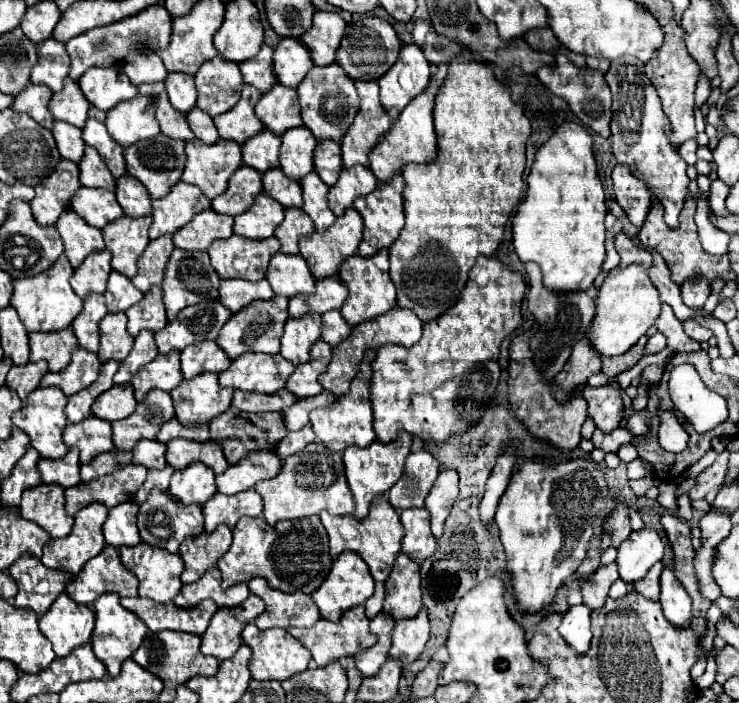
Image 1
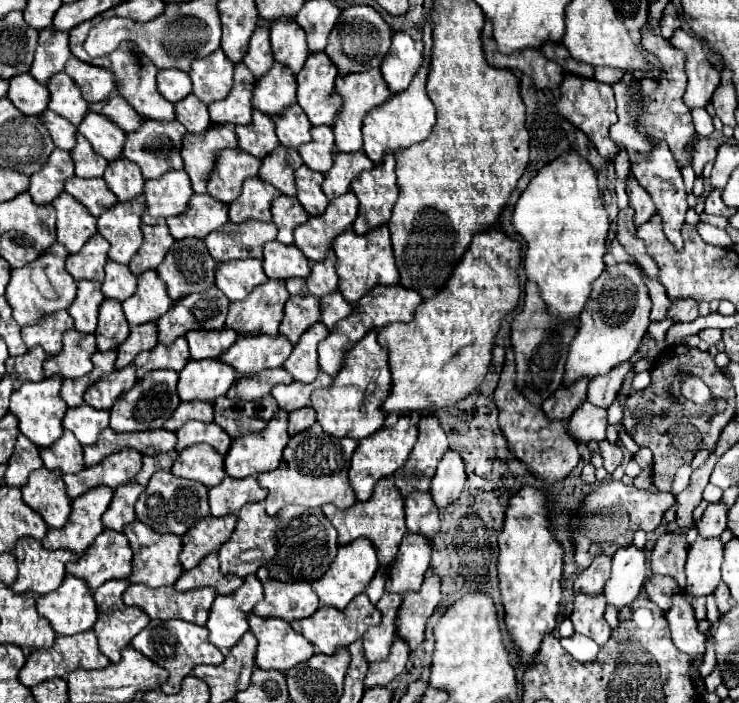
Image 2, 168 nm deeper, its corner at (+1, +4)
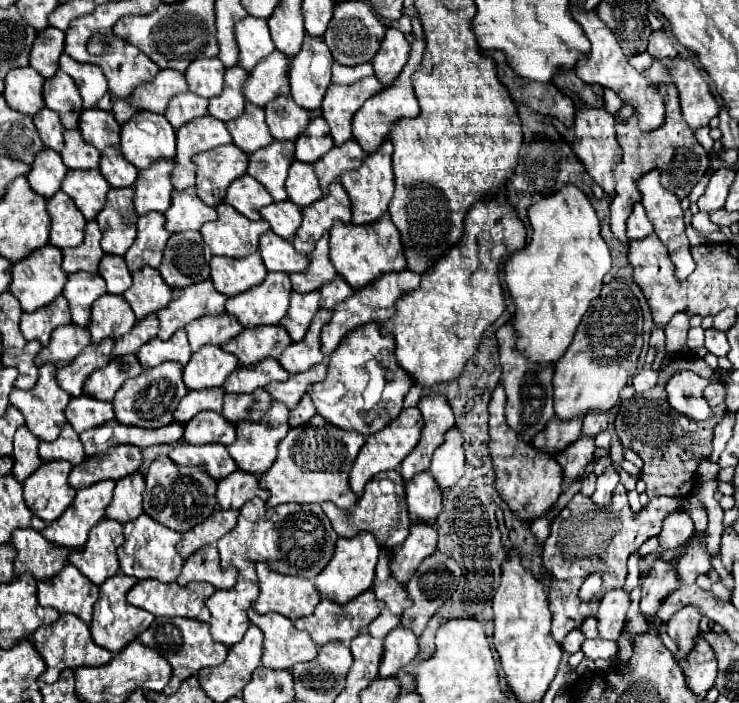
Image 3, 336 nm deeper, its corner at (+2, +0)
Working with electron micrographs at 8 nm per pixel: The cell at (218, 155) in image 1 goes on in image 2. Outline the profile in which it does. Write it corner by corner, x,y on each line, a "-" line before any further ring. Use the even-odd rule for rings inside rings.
213,124
205,132
185,134
181,156
185,162
185,172
191,178
191,186
195,194
207,192
207,176
215,166
215,156
223,148
237,146
235,124

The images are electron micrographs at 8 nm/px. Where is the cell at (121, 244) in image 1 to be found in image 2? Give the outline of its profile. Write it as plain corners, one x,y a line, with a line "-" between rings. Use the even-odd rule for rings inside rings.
143,196
129,202
117,202
97,218
99,234
111,244
109,258
119,264
129,264
143,242
141,216
145,212
145,204
139,198

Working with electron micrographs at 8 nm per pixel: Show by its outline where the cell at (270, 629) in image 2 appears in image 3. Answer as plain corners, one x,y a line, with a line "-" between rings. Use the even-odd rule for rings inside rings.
250,608
250,620
264,634
262,664
268,668
290,670
298,662
314,660
318,646
310,640
308,632
296,630
296,626
282,614
258,614

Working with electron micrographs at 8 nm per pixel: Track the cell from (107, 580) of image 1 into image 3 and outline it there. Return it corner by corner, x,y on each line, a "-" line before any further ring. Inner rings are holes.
104,518
100,524
96,524
92,530
90,530
90,538
86,542
86,546
80,550
80,552
72,552
68,562
72,566
76,566
90,582
94,582
96,586
100,586
104,580
108,580
110,576
116,576
118,570
120,570
120,564
118,564
118,546
124,544
124,534
122,534
122,524
118,522
112,522
108,518

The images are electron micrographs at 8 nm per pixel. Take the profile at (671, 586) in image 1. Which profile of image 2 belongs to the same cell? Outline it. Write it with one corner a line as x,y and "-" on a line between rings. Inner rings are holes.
673,596
673,608
665,614
671,626
671,640
673,644
689,656
689,662
703,660
705,656
705,640
707,636
699,632
693,608
687,606
683,596

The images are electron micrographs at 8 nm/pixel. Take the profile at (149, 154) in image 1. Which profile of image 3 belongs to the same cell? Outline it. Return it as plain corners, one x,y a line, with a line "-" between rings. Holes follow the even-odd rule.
138,112
122,126
120,140
122,156
138,170
176,156
176,130
162,114

